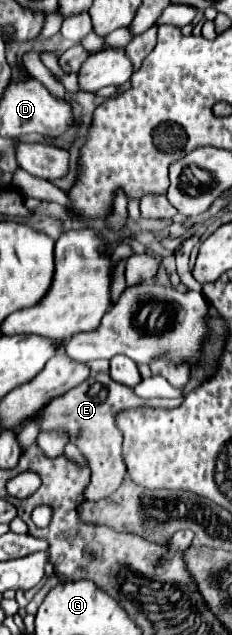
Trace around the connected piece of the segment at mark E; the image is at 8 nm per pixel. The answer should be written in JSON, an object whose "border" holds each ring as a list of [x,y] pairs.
{"border":[[[91,373],[87,381],[81,385],[73,387],[65,395],[53,399],[49,407],[43,411],[43,425],[41,431],[49,429],[65,429],[71,435],[71,441],[79,447],[83,457],[87,459],[87,465],[91,469],[91,483],[85,489],[85,497],[91,501],[99,501],[109,497],[117,487],[121,485],[125,477],[125,463],[121,459],[121,431],[115,425],[115,415],[123,409],[133,409],[133,407],[165,407],[173,409],[183,403],[183,397],[177,399],[143,399],[133,393],[131,387],[121,385],[111,379],[109,373]]]}

